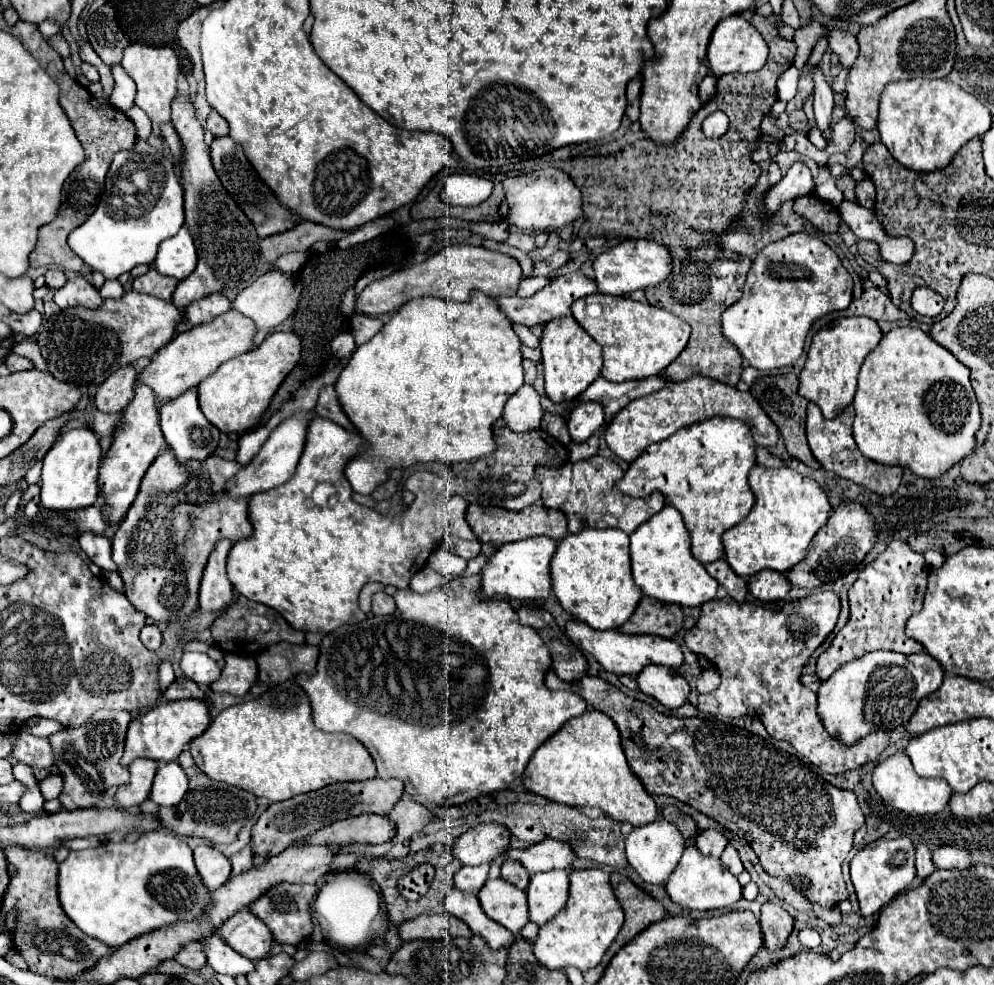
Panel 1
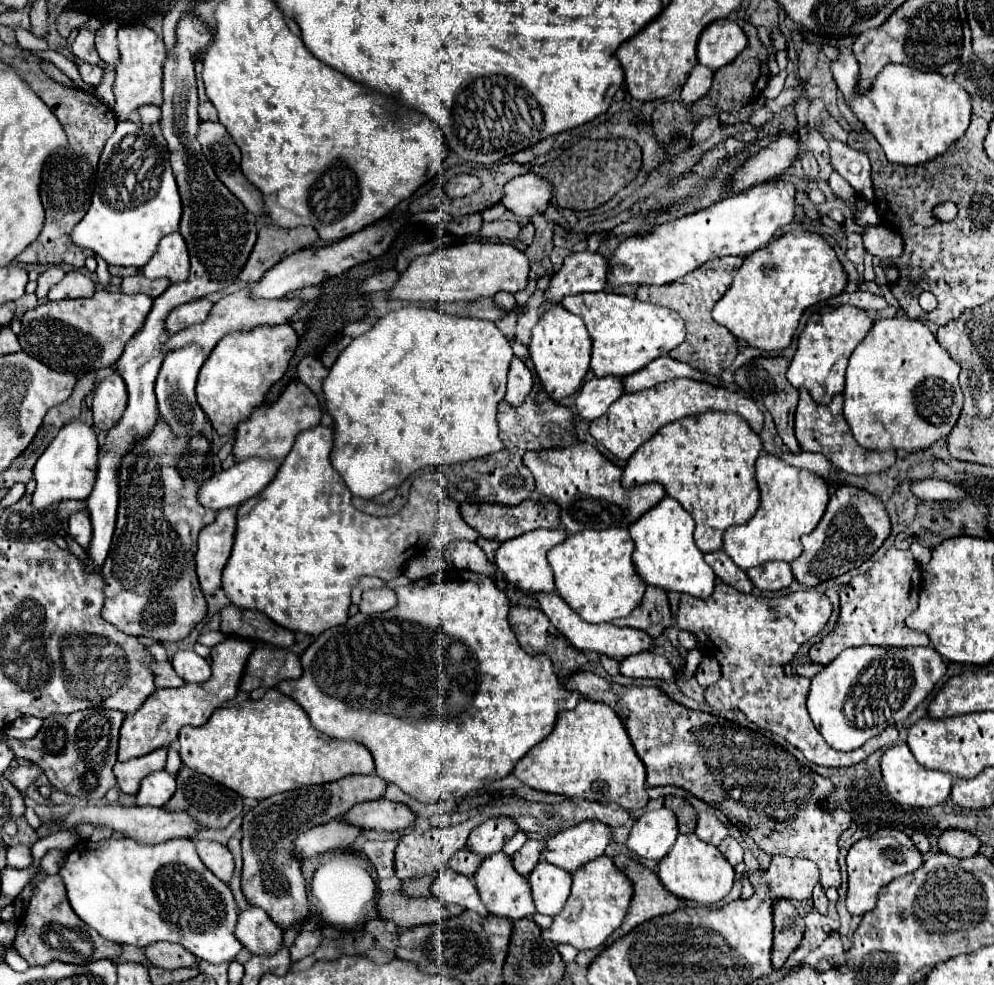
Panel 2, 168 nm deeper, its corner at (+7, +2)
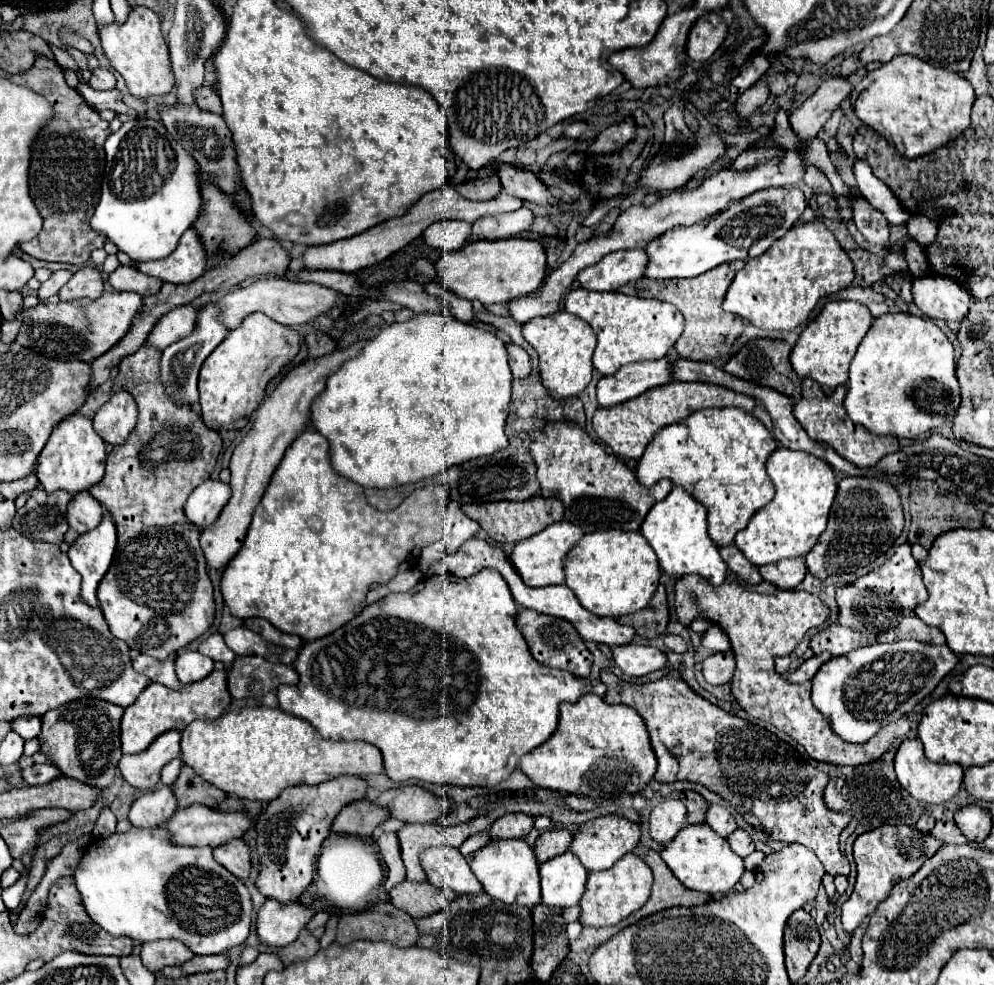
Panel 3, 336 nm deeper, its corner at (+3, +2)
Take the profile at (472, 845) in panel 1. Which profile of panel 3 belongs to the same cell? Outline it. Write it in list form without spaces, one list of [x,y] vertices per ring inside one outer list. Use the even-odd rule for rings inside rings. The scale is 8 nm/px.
[[[505,814],[489,828],[491,840],[525,838],[531,832],[533,822],[535,822],[535,818],[529,814]]]

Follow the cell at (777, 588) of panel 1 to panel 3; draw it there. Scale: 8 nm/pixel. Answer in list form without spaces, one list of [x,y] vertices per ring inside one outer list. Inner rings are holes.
[[[793,558],[793,560],[781,560],[781,562],[773,562],[773,564],[765,564],[759,568],[763,580],[775,584],[781,590],[793,590],[797,588],[805,574],[807,574],[807,566],[803,558]]]

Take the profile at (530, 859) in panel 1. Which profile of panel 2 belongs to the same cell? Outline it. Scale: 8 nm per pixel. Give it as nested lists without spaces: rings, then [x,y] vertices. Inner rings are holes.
[[[589,820],[549,838],[547,848],[543,850],[543,858],[549,864],[573,872],[585,862],[599,858],[609,842],[609,826]]]

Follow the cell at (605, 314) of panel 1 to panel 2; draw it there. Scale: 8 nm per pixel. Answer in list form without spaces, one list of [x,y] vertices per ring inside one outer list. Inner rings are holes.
[[[591,292],[565,296],[561,306],[577,314],[593,340],[591,352],[591,370],[597,378],[603,376],[627,376],[639,372],[657,356],[669,354],[685,340],[685,322],[681,316],[665,306],[639,302],[637,298],[627,298],[613,292]]]

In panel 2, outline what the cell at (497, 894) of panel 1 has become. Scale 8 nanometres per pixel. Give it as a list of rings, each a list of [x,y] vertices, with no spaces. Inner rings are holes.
[[[503,852],[491,854],[489,858],[483,860],[483,864],[481,864],[481,868],[477,870],[477,876],[475,876],[475,886],[479,890],[479,896],[485,904],[485,908],[493,916],[507,918],[507,920],[515,922],[515,920],[521,920],[521,918],[531,918],[535,914],[535,906],[533,906],[533,898],[529,894],[527,878],[521,878],[513,870],[511,858]]]

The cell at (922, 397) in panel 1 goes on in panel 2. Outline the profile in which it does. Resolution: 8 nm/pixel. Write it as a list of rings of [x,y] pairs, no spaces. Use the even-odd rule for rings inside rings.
[[[909,318],[879,320],[853,350],[847,366],[847,386],[843,392],[843,414],[853,432],[853,438],[865,450],[903,450],[923,452],[937,440],[947,438],[959,420],[963,408],[963,392],[959,388],[961,366],[949,356],[949,352],[935,340],[931,330]]]

